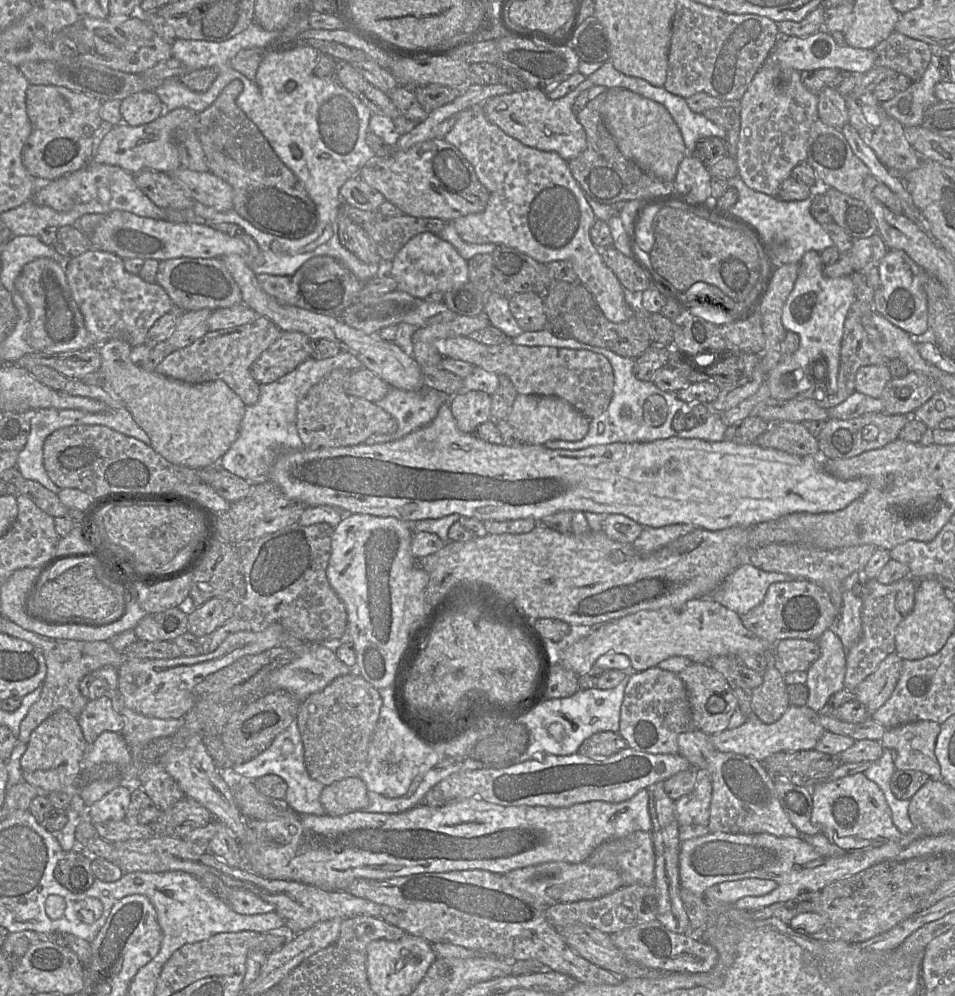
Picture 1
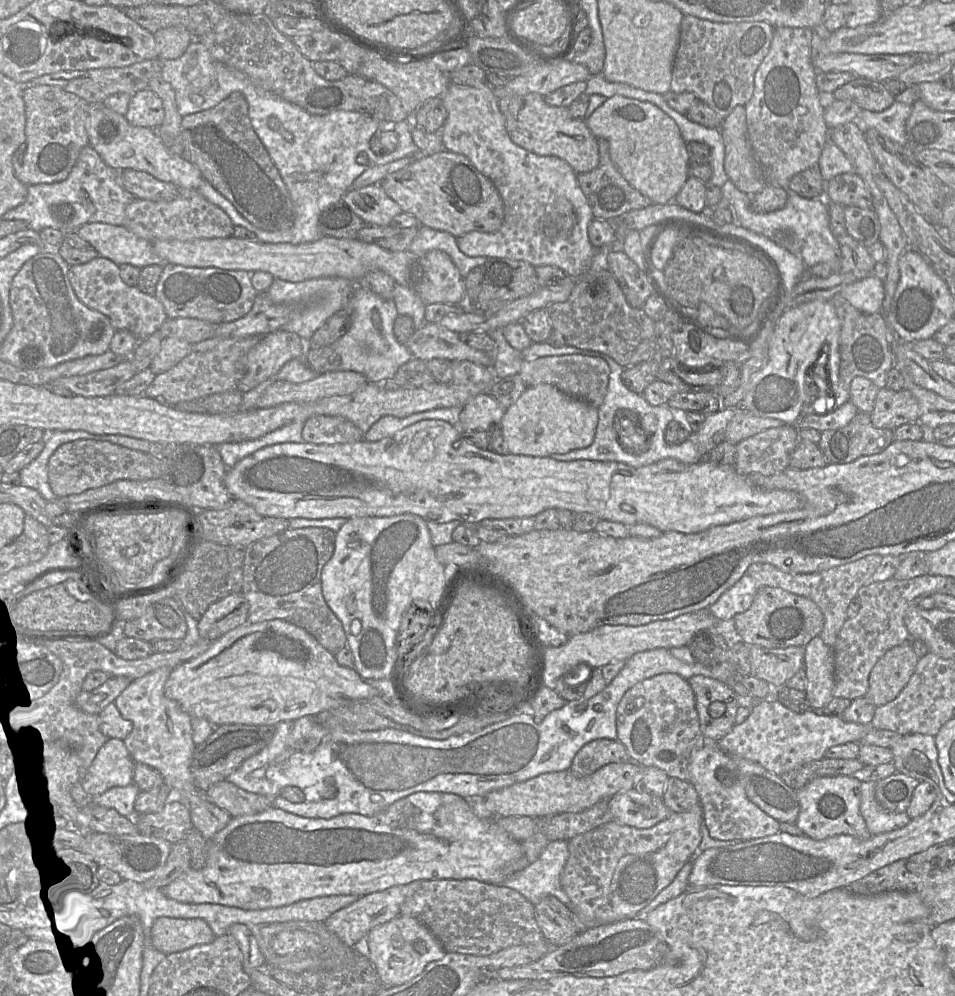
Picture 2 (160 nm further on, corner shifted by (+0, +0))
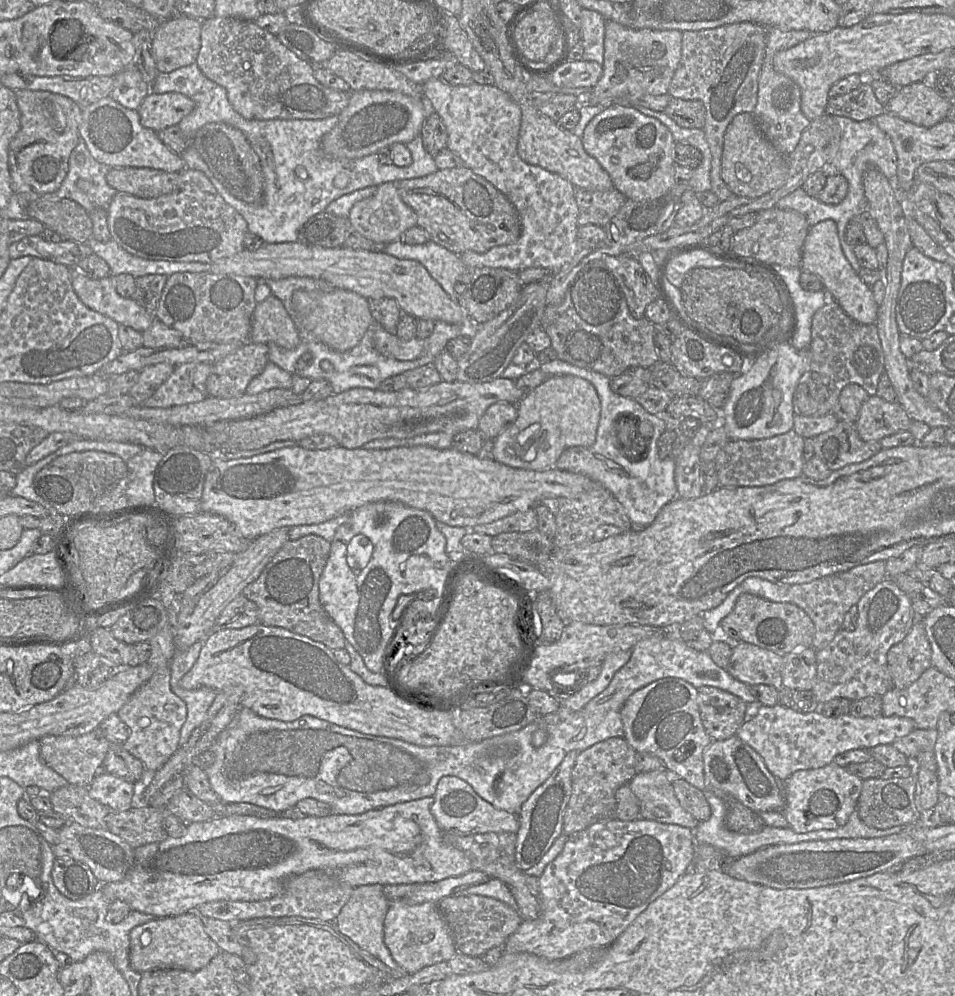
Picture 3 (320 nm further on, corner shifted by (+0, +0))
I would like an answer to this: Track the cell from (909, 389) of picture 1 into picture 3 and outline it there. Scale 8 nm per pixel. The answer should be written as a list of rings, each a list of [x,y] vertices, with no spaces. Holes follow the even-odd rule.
[[[878,395],[868,397],[855,421],[859,436],[867,442],[909,430],[912,422],[897,401],[888,402]]]

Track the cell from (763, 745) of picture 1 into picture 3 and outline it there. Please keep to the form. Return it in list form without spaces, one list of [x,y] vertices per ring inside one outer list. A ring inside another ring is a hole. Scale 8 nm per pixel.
[[[779,703],[759,708],[757,715],[745,722],[736,736],[754,749],[763,759],[768,770],[781,782],[800,770],[822,768],[831,764],[835,757],[855,749],[872,749],[891,744],[916,729],[915,722],[906,717],[862,717],[844,714],[836,718],[813,711],[800,713]]]

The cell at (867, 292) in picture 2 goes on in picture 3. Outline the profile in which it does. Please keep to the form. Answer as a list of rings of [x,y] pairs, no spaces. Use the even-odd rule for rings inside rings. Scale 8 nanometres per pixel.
[[[824,220],[809,228],[802,248],[800,268],[819,277],[827,295],[831,295],[853,320],[861,324],[876,323],[879,306],[871,287],[862,281],[845,258],[834,221]]]

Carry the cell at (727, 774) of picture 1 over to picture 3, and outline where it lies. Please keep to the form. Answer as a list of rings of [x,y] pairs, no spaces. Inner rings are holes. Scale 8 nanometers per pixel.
[[[719,795],[726,804],[726,827],[733,832],[751,834],[761,831],[766,825],[758,813],[731,796]]]

